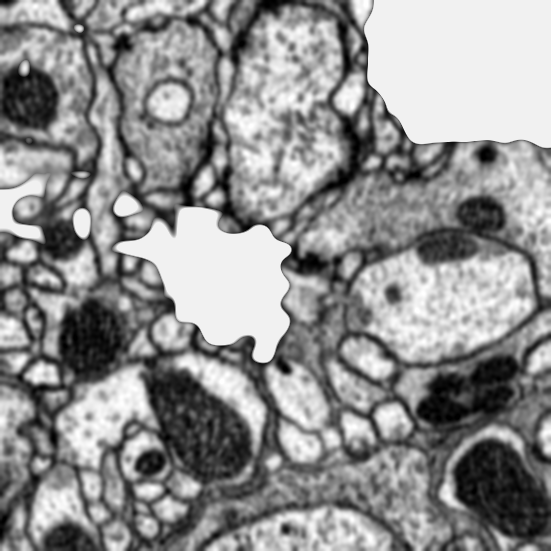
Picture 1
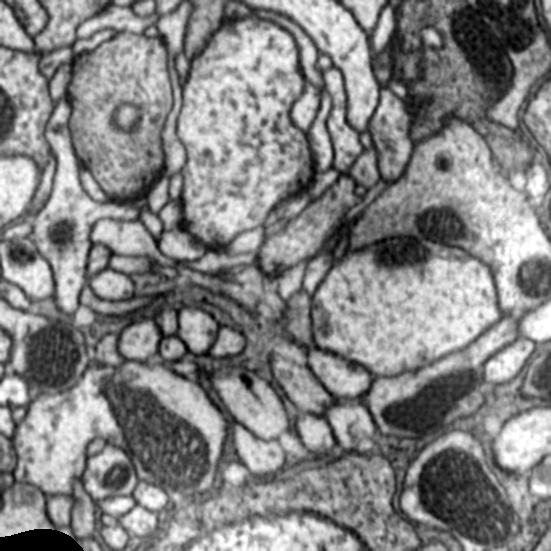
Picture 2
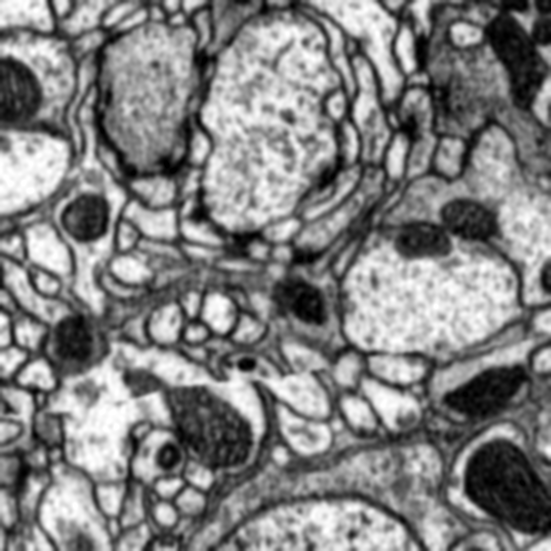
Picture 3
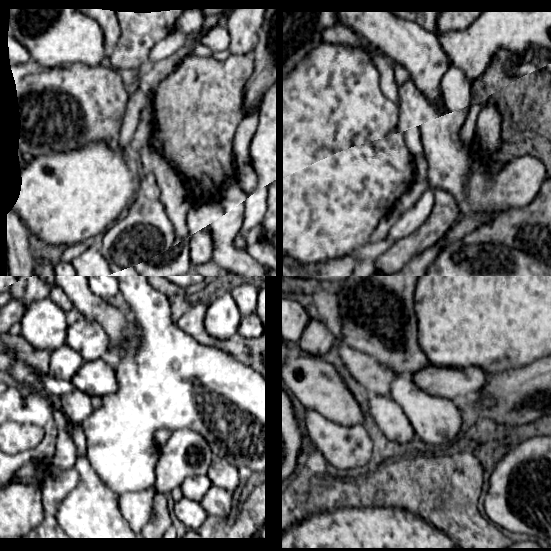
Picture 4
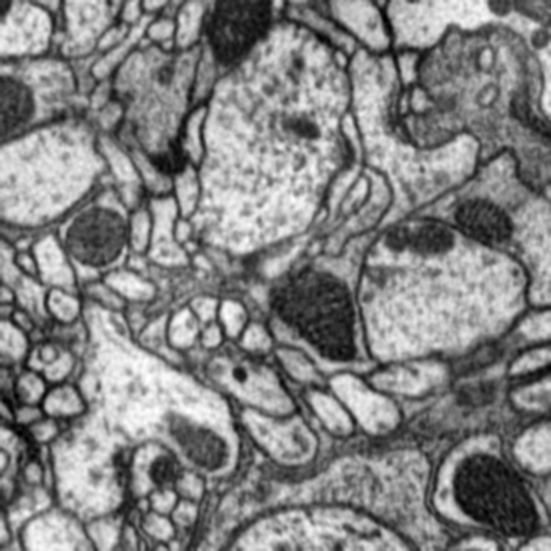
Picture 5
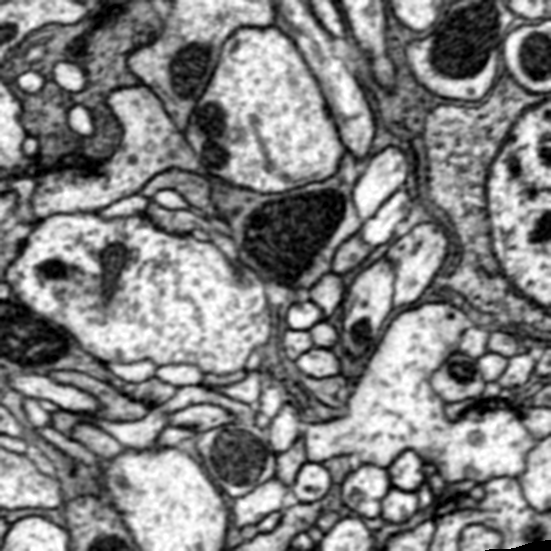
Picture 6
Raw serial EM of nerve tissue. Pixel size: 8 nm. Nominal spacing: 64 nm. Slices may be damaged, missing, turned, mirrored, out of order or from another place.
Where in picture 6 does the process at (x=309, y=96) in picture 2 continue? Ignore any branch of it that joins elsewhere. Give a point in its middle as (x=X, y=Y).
(x=135, y=204)

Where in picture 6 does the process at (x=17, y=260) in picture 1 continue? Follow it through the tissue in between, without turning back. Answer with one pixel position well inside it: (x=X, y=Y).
(x=269, y=522)

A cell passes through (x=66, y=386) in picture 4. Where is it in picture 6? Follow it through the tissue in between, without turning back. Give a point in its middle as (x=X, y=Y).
(x=427, y=495)

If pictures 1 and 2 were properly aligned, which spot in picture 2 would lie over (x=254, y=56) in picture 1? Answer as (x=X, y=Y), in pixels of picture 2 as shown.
(x=210, y=70)

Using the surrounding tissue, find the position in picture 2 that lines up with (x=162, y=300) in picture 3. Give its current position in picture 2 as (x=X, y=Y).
(x=139, y=313)

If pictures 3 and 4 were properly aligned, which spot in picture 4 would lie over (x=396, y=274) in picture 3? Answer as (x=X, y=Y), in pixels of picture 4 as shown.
(x=467, y=283)

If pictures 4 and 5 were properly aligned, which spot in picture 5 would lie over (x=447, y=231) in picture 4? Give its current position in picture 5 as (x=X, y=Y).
(x=384, y=213)

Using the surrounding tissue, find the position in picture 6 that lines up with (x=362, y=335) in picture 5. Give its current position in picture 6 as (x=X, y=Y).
(x=315, y=183)

